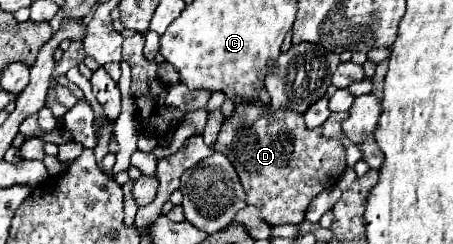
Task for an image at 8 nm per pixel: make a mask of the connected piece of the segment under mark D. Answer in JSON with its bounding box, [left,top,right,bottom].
[214,101,348,227]

